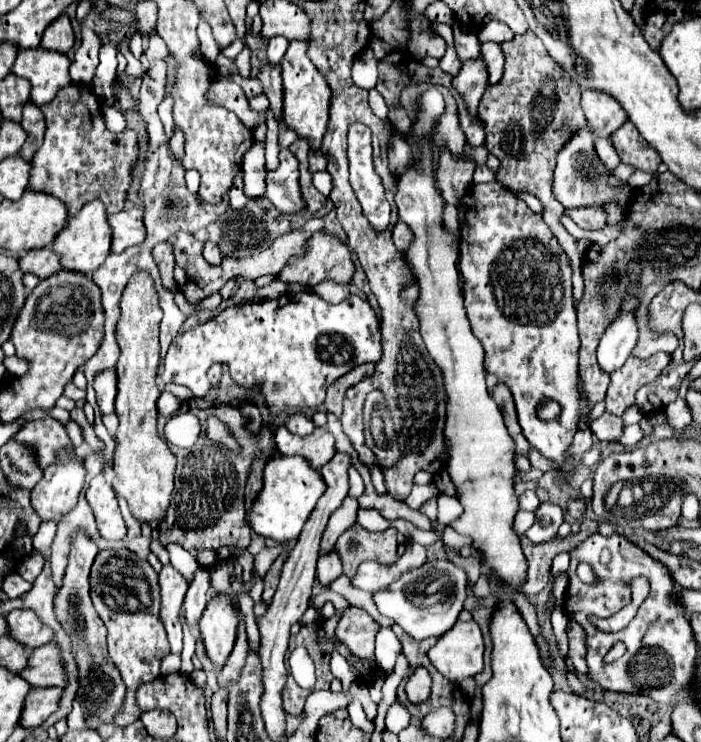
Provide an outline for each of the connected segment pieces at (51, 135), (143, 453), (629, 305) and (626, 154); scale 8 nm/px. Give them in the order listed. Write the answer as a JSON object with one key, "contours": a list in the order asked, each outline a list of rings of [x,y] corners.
{"contours":[[[[69,84],[61,88],[61,92],[57,92],[53,102],[41,106],[41,112],[45,114],[45,122],[47,122],[45,142],[31,160],[31,180],[27,188],[59,198],[61,202],[65,202],[69,216],[75,216],[89,200],[101,200],[105,204],[107,214],[115,214],[123,210],[125,194],[131,184],[131,168],[137,162],[137,152],[139,152],[137,134],[133,130],[123,130],[121,134],[109,132],[105,128],[99,106],[101,102],[91,92],[89,86],[77,86],[77,84]]],[[[137,272],[133,280],[125,286],[119,304],[121,316],[117,322],[117,344],[121,348],[117,372],[117,398],[115,412],[119,416],[117,428],[117,448],[113,456],[113,490],[129,502],[131,514],[141,524],[153,524],[157,528],[167,514],[171,492],[173,492],[173,474],[175,474],[175,456],[169,450],[167,442],[157,436],[157,398],[161,394],[157,386],[157,366],[159,366],[159,322],[161,308],[155,282],[149,272]]],[[[625,300],[625,308],[615,318],[615,322],[605,330],[599,348],[597,348],[597,364],[605,374],[615,372],[625,364],[625,360],[631,356],[631,350],[637,342],[637,322],[635,322],[635,310],[637,300]]],[[[629,120],[611,136],[611,144],[619,152],[621,162],[643,172],[657,172],[661,156],[653,148],[649,148],[649,144],[641,138],[637,128]]]]}

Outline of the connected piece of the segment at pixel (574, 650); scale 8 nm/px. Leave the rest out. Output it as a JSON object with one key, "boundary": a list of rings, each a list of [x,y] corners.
{"boundary":[[[569,620],[567,626],[567,636],[569,636],[569,658],[575,664],[575,670],[581,676],[587,676],[587,662],[585,662],[585,654],[587,654],[587,634],[583,630],[581,624],[577,624],[575,620]]]}

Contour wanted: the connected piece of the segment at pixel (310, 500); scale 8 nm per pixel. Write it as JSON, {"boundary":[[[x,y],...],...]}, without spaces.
{"boundary":[[[279,456],[275,460],[269,460],[263,470],[263,488],[251,506],[247,524],[255,534],[263,538],[271,538],[277,544],[293,544],[323,492],[325,482],[321,474],[313,470],[305,458]]]}

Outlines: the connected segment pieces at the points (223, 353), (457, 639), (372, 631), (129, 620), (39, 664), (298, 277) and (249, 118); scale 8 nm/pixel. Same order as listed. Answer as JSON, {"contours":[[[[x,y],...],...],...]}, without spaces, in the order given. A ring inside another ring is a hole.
{"contours":[[[[303,290],[303,292],[287,292],[279,300],[229,306],[209,322],[197,324],[195,328],[179,334],[169,346],[161,378],[163,382],[177,382],[191,388],[196,397],[205,397],[211,388],[207,370],[215,362],[227,360],[233,382],[245,390],[259,390],[265,398],[269,414],[279,416],[287,408],[321,406],[329,384],[333,384],[337,378],[353,370],[357,364],[377,362],[379,358],[381,358],[379,322],[365,298],[351,294],[341,304],[333,306],[323,298],[319,298],[315,292]]],[[[475,620],[457,622],[429,650],[429,660],[451,682],[459,684],[483,670],[483,634]]],[[[349,606],[339,624],[337,624],[337,640],[349,646],[349,650],[359,658],[373,658],[375,656],[375,636],[381,626],[361,608]]],[[[101,550],[91,568],[91,598],[97,614],[105,622],[109,636],[109,656],[121,672],[123,682],[127,684],[125,708],[117,714],[115,724],[131,724],[139,720],[141,708],[137,708],[137,688],[141,684],[157,680],[161,658],[169,654],[169,640],[159,618],[159,584],[157,572],[151,564],[129,550]]],[[[49,642],[41,648],[35,648],[29,656],[29,664],[19,672],[23,680],[29,682],[31,688],[49,688],[49,686],[65,686],[65,670],[59,658],[59,648],[55,642]]],[[[317,232],[307,240],[305,252],[301,256],[293,256],[285,264],[285,268],[277,274],[277,278],[287,282],[287,284],[297,282],[297,284],[303,284],[303,286],[315,286],[323,280],[335,280],[339,284],[347,284],[347,282],[351,282],[353,272],[355,272],[355,266],[351,262],[351,254],[349,254],[347,246],[327,232]]],[[[217,77],[209,86],[209,104],[217,104],[217,106],[223,106],[223,108],[235,112],[235,116],[247,128],[253,128],[255,124],[265,122],[265,114],[253,112],[249,108],[249,102],[247,102],[241,86],[227,77]]]]}

